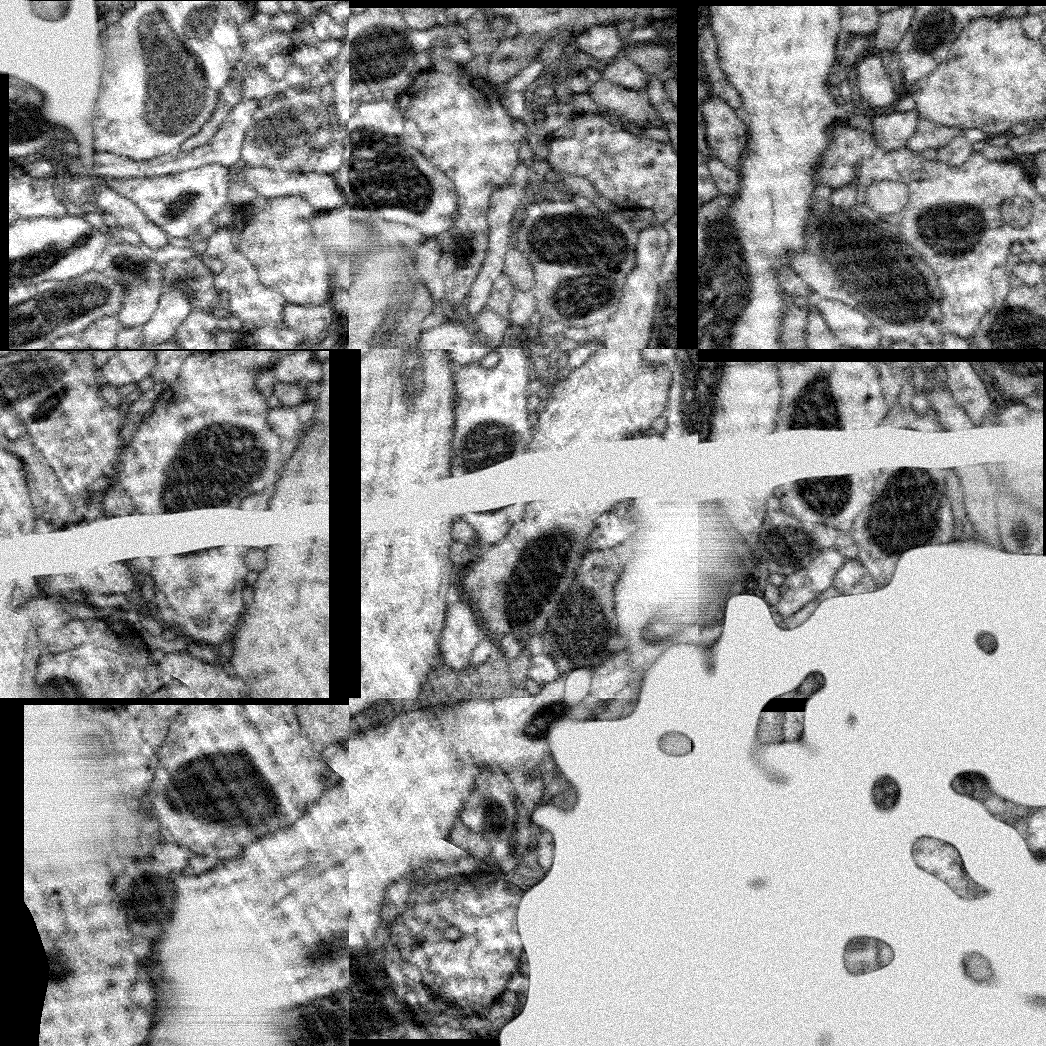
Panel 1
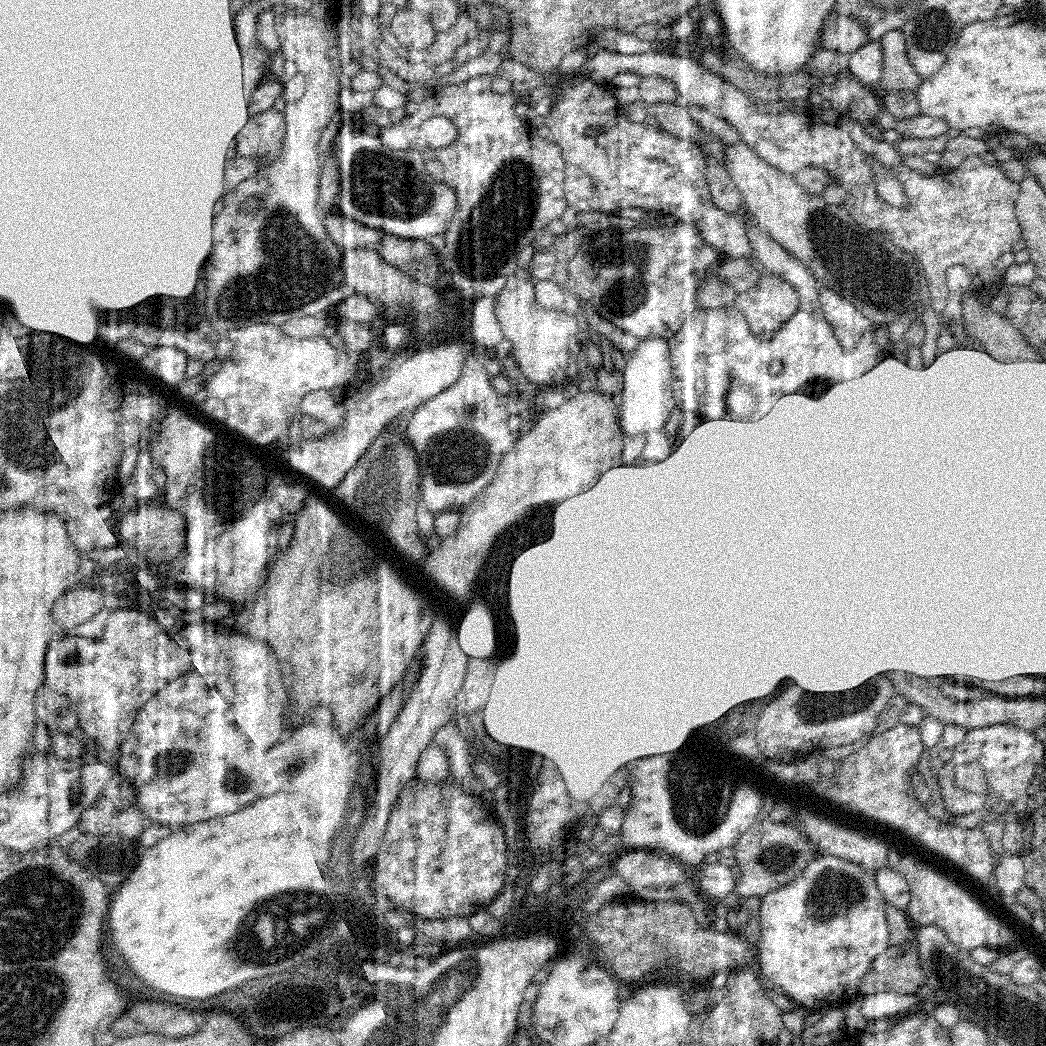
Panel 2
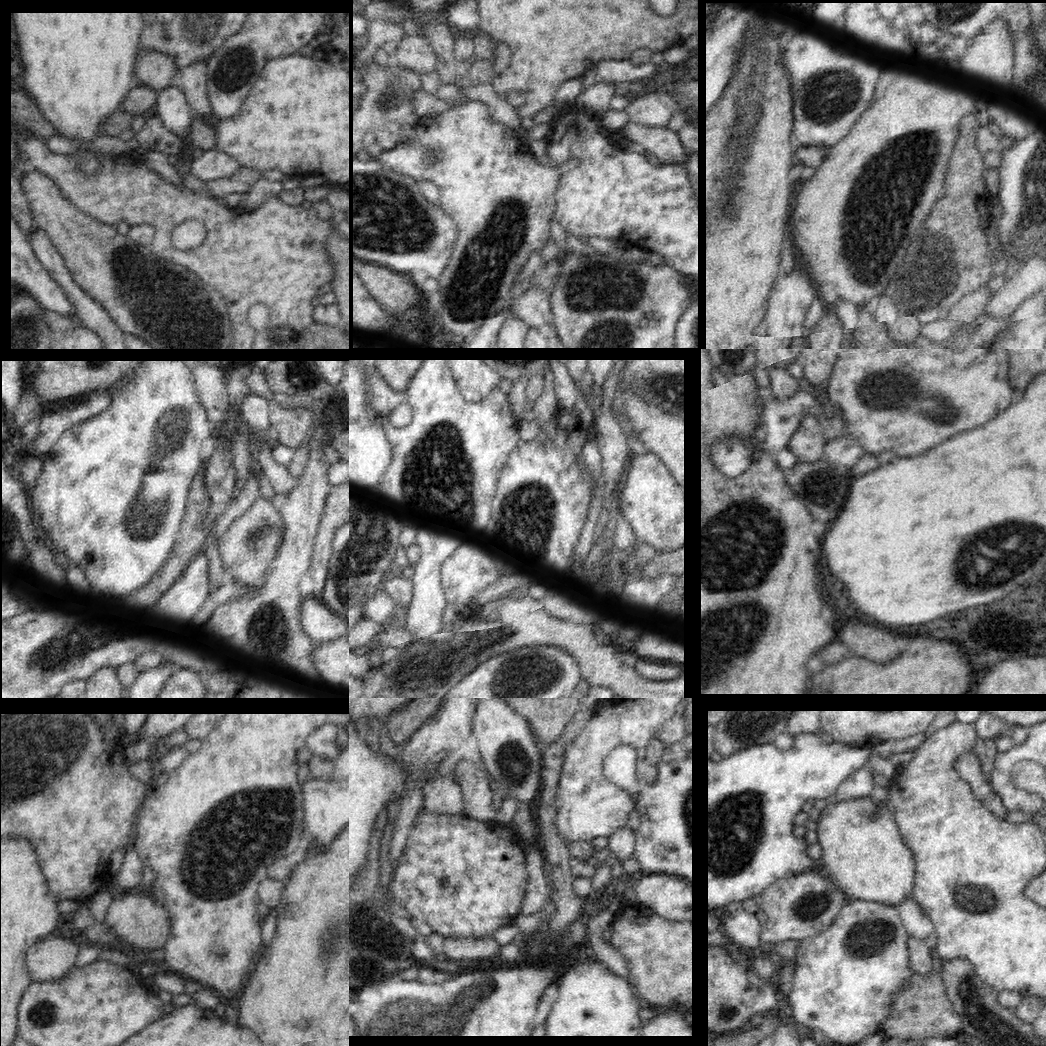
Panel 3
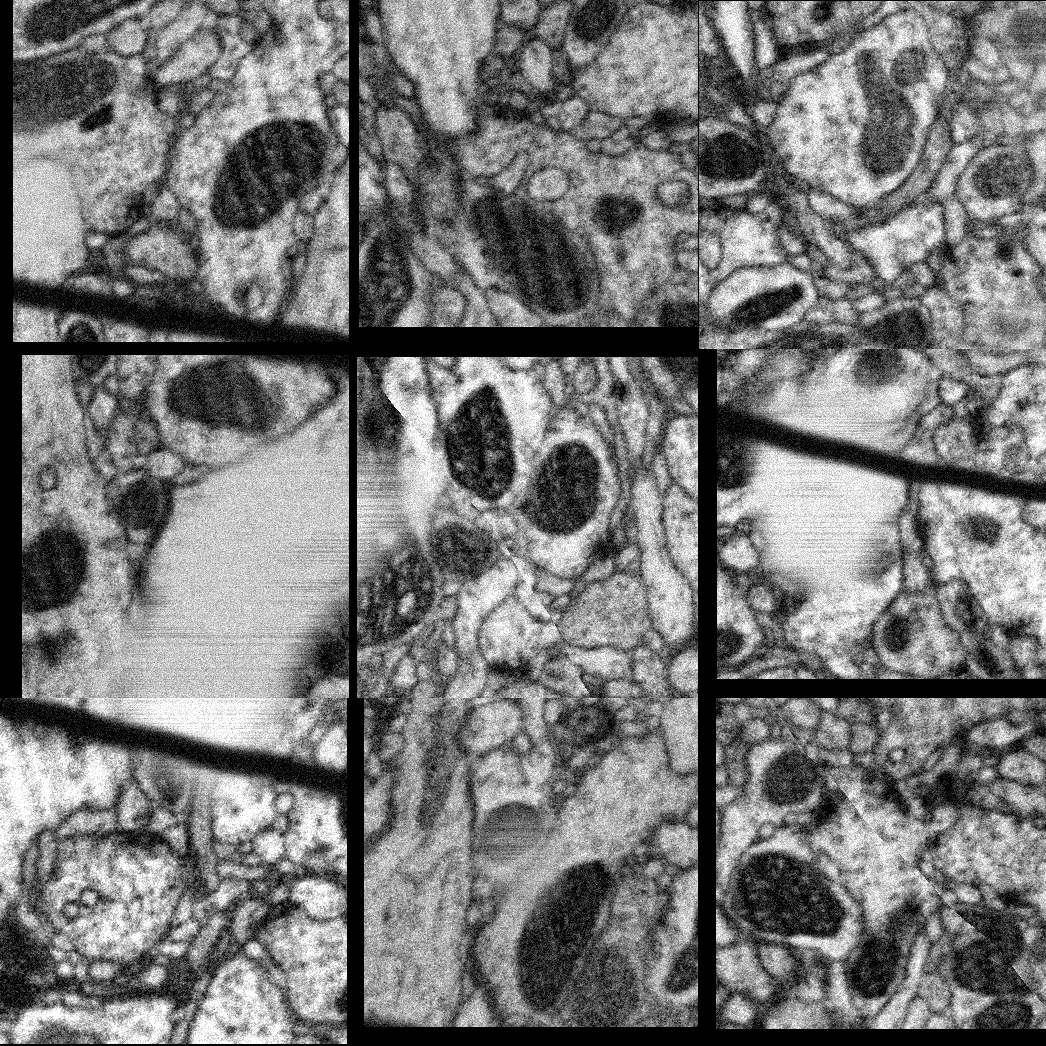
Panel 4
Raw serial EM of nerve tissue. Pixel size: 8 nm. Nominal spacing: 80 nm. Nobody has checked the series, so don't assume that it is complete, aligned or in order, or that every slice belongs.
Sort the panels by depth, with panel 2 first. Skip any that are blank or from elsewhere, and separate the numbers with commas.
2, 3, 4, 1

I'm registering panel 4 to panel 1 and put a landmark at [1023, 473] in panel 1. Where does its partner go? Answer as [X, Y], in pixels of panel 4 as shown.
[683, 455]

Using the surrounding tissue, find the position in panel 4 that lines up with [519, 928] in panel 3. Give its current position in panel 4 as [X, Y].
[165, 940]

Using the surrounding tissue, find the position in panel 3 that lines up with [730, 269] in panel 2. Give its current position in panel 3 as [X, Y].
[33, 306]

